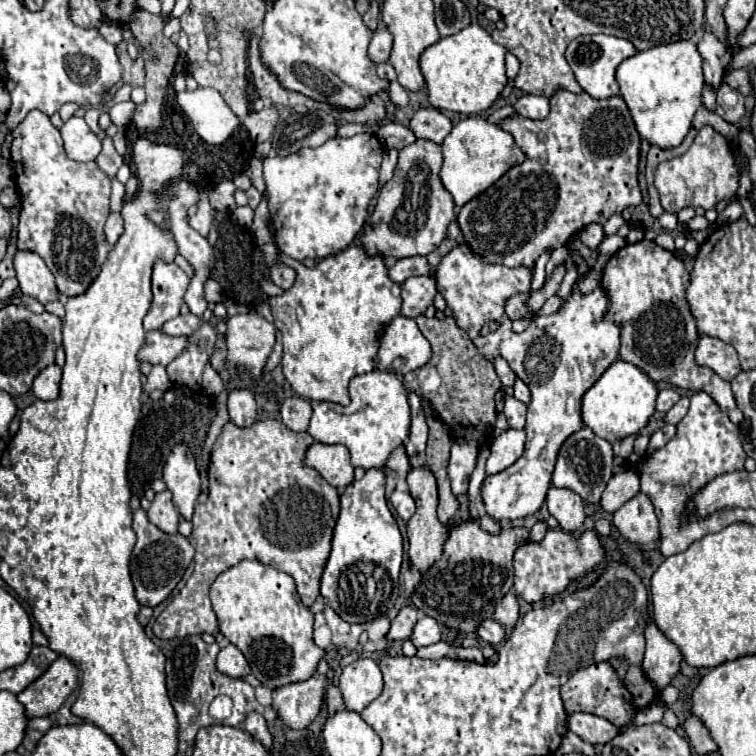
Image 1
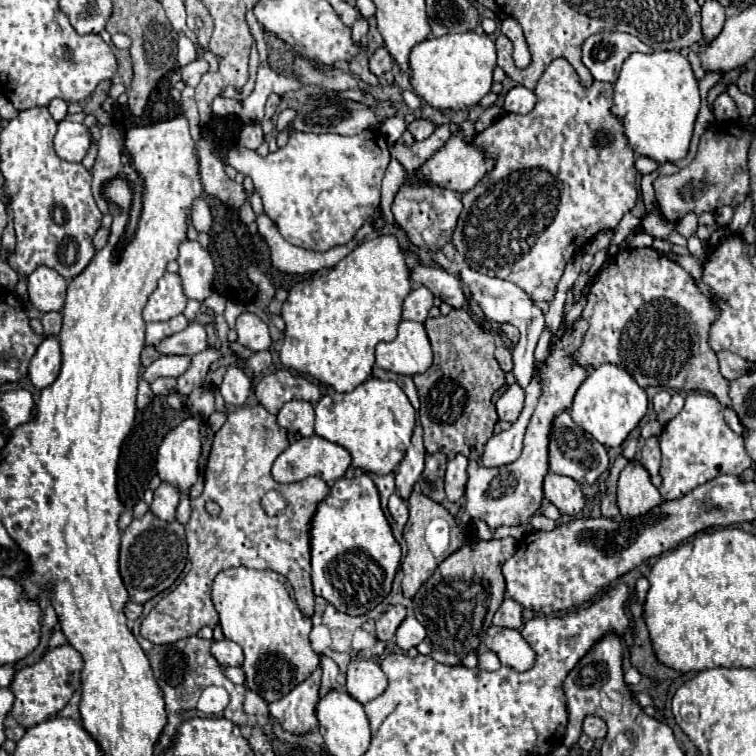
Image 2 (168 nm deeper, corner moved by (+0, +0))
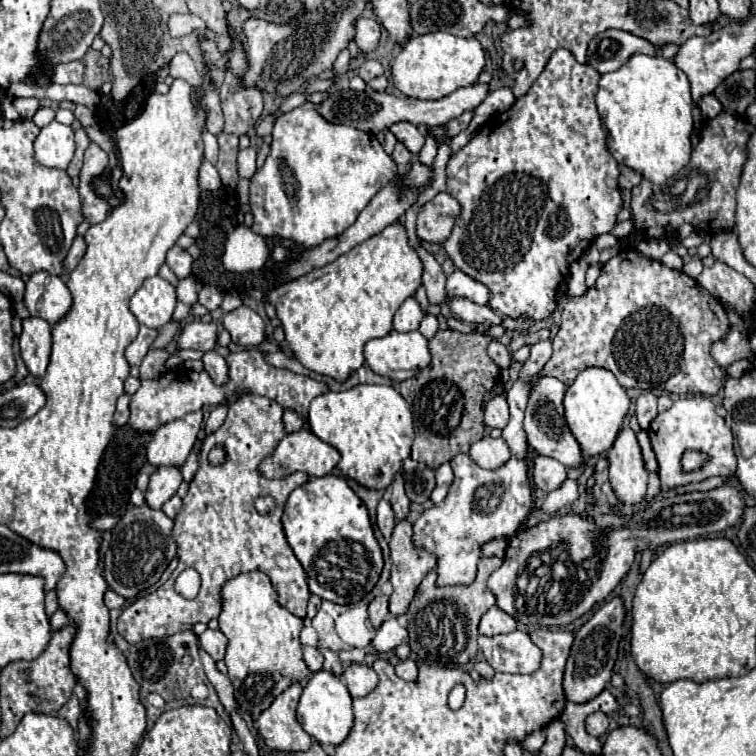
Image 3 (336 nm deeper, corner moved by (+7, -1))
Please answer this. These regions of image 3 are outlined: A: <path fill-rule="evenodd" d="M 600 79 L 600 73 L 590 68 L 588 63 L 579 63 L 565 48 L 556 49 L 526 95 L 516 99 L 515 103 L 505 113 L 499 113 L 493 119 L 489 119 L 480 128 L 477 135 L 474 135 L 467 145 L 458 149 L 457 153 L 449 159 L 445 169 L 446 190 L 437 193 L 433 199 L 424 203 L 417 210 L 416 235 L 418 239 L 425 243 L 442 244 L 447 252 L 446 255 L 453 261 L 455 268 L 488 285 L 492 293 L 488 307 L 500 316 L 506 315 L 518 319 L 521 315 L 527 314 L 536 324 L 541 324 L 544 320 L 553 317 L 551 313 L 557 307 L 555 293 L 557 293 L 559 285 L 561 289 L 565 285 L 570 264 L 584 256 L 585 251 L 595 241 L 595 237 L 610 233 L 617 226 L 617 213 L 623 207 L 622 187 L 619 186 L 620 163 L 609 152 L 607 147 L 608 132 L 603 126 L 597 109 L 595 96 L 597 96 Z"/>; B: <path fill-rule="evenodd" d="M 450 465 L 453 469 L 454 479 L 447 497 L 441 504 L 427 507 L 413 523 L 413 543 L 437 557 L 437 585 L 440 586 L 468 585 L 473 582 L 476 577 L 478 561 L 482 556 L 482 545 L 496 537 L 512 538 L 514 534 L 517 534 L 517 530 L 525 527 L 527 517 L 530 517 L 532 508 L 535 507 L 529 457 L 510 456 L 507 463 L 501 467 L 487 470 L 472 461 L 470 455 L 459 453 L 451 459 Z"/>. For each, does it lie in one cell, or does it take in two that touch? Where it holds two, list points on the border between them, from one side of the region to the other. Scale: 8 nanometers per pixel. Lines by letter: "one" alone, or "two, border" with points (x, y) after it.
A: two, border (445, 192), (448, 192), (456, 200), (460, 210), (451, 232), (443, 244)
B: one

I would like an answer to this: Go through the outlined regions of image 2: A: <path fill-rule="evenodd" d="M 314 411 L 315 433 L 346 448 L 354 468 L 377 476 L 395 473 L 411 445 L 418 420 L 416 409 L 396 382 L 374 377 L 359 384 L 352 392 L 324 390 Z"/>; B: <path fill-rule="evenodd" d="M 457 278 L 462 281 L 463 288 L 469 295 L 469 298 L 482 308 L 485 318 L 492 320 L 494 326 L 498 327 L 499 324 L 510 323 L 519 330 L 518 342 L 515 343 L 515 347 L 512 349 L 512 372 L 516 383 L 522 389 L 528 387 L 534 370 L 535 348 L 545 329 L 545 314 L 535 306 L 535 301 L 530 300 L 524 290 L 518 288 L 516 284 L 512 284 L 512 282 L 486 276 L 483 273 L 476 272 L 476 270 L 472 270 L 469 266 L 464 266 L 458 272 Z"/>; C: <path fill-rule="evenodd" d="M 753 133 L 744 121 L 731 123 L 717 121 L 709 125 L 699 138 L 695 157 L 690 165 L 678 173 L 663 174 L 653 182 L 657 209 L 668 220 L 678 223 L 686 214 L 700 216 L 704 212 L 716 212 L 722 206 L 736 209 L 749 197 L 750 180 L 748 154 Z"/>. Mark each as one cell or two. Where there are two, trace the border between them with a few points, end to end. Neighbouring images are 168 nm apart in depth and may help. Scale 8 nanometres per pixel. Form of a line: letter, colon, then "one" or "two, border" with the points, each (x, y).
A: one
B: one
C: one

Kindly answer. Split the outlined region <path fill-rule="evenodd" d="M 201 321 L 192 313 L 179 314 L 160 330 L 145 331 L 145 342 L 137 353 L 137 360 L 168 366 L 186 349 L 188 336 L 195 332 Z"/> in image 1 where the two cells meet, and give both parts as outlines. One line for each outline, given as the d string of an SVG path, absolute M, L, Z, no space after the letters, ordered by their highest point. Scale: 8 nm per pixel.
M192 313L179 314L176 318L168 320L160 330L164 334L168 334L168 336L188 337L195 332L201 321Z
M161 330L145 331L145 342L137 353L140 363L168 366L176 356L186 349L188 337L168 336Z

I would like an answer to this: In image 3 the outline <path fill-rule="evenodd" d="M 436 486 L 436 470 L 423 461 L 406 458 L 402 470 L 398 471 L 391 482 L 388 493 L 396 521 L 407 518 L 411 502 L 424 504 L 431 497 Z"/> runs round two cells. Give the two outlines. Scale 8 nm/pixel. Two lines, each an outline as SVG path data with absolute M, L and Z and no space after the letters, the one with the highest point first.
M406 458L402 463L404 488L413 503L424 504L431 497L436 486L436 470L431 469L423 461Z
M402 470L398 471L391 482L388 489L388 493L391 491L391 495L388 494L390 503L392 505L393 514L395 514L396 521L401 521L407 518L410 511L411 501L405 492L404 479L402 476Z

